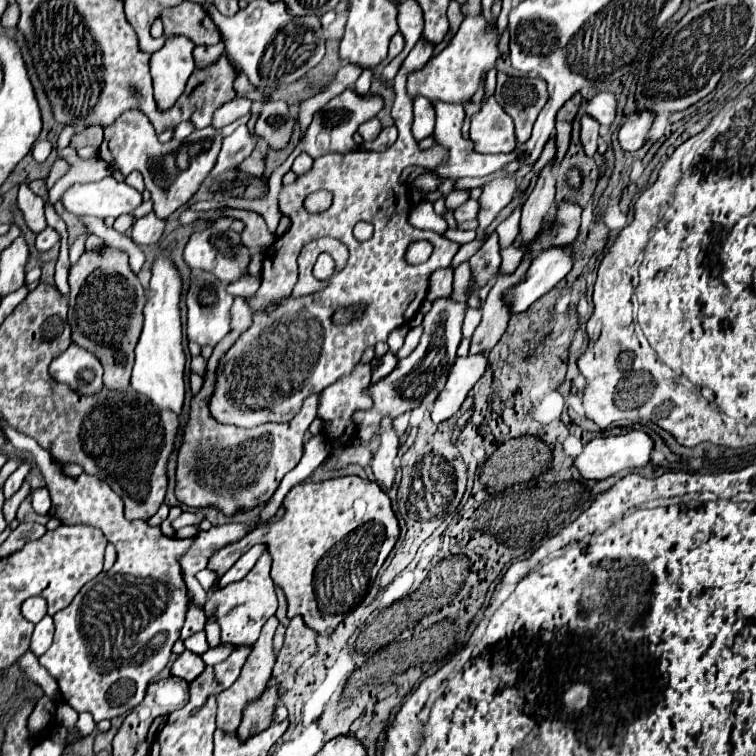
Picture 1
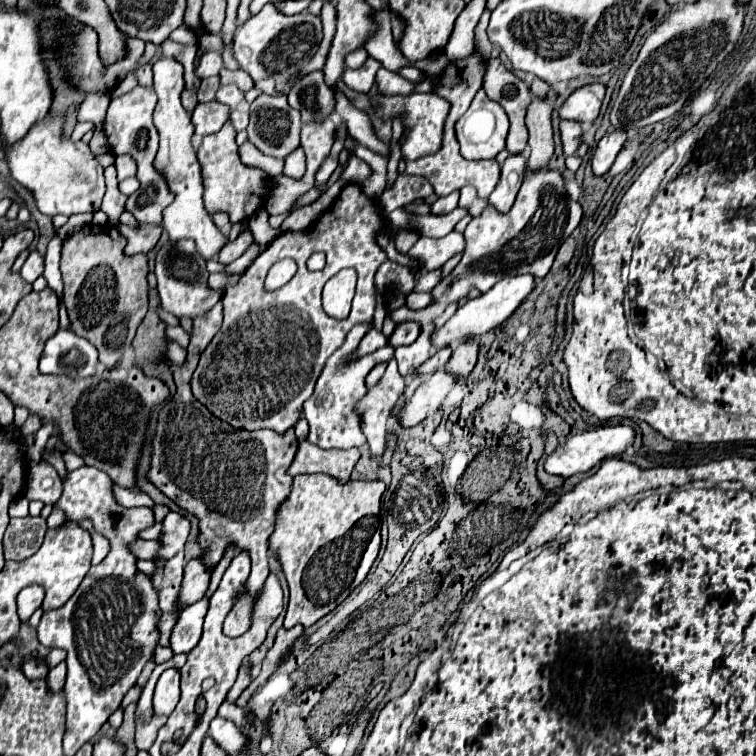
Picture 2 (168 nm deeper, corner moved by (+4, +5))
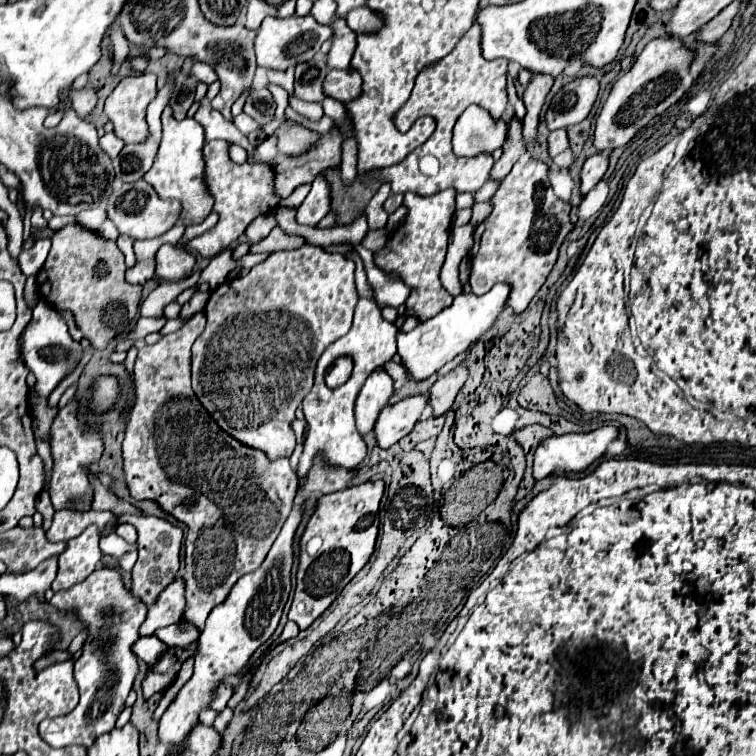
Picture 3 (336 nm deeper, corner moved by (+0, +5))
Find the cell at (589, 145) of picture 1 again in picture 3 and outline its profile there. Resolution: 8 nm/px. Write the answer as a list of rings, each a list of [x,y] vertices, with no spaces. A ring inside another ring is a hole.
[[[564,128],[562,130],[554,130],[548,136],[548,152],[550,152],[550,156],[562,154],[568,146],[570,146],[570,142],[568,142],[568,134],[566,134]]]

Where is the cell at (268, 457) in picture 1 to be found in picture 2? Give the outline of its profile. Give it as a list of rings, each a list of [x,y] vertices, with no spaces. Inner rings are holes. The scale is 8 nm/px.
[[[216,304],[204,318],[192,318],[192,332],[190,332],[190,344],[186,348],[188,356],[182,366],[176,366],[168,360],[168,366],[172,368],[172,376],[176,382],[176,394],[168,404],[164,404],[158,410],[158,422],[152,438],[152,456],[150,456],[150,470],[146,478],[170,500],[174,500],[182,510],[190,512],[198,518],[198,544],[202,548],[202,560],[204,566],[216,568],[222,560],[226,548],[234,544],[238,550],[246,550],[252,560],[252,572],[246,582],[245,593],[236,600],[232,612],[224,620],[224,634],[231,638],[244,634],[252,623],[252,606],[254,606],[256,594],[266,576],[268,576],[268,538],[276,524],[276,510],[280,508],[280,502],[288,498],[288,490],[292,488],[292,478],[286,474],[288,466],[292,464],[292,458],[298,448],[298,440],[294,436],[294,428],[290,428],[286,434],[276,434],[272,430],[236,430],[230,424],[218,420],[210,410],[200,404],[192,392],[190,392],[190,376],[198,364],[200,352],[210,344],[212,336],[220,330],[222,322],[222,306]]]

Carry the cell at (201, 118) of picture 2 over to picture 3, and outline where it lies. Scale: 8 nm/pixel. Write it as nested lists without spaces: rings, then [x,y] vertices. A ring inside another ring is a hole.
[[[208,102],[202,104],[198,108],[198,112],[194,114],[194,118],[204,126],[206,132],[206,140],[228,140],[232,144],[238,144],[244,148],[249,154],[252,154],[255,148],[249,143],[246,136],[242,136],[238,132],[236,126],[232,126],[232,122],[228,122],[218,110],[214,110]]]

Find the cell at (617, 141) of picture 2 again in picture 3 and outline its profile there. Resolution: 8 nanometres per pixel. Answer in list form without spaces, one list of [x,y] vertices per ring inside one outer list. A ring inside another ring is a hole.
[[[600,150],[600,154],[596,152],[584,162],[584,168],[582,168],[582,174],[580,174],[580,178],[582,178],[582,186],[580,186],[582,196],[586,196],[594,188],[594,184],[602,180],[602,176],[608,170],[608,160],[610,160],[610,154]]]

